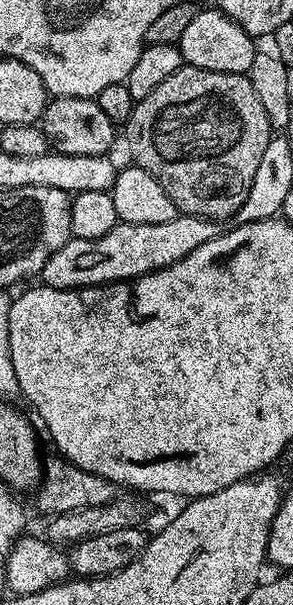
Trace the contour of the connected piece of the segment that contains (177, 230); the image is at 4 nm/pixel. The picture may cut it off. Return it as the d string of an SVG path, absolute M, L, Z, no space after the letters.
M178 215L168 223L123 221L111 227L107 235L99 235L99 239L73 237L66 245L59 247L59 251L51 254L39 277L44 284L56 289L88 289L90 285L132 281L134 277L179 263L179 259L195 251L195 247L203 247L203 243L215 239L218 232L218 222L208 221L206 217Z

